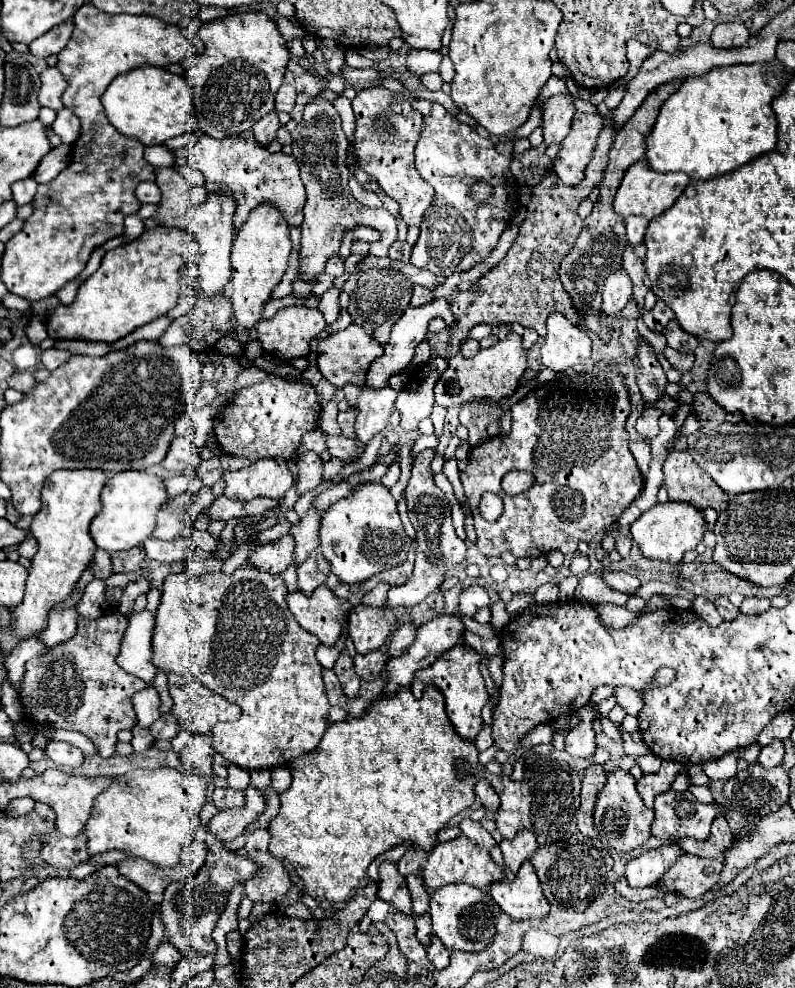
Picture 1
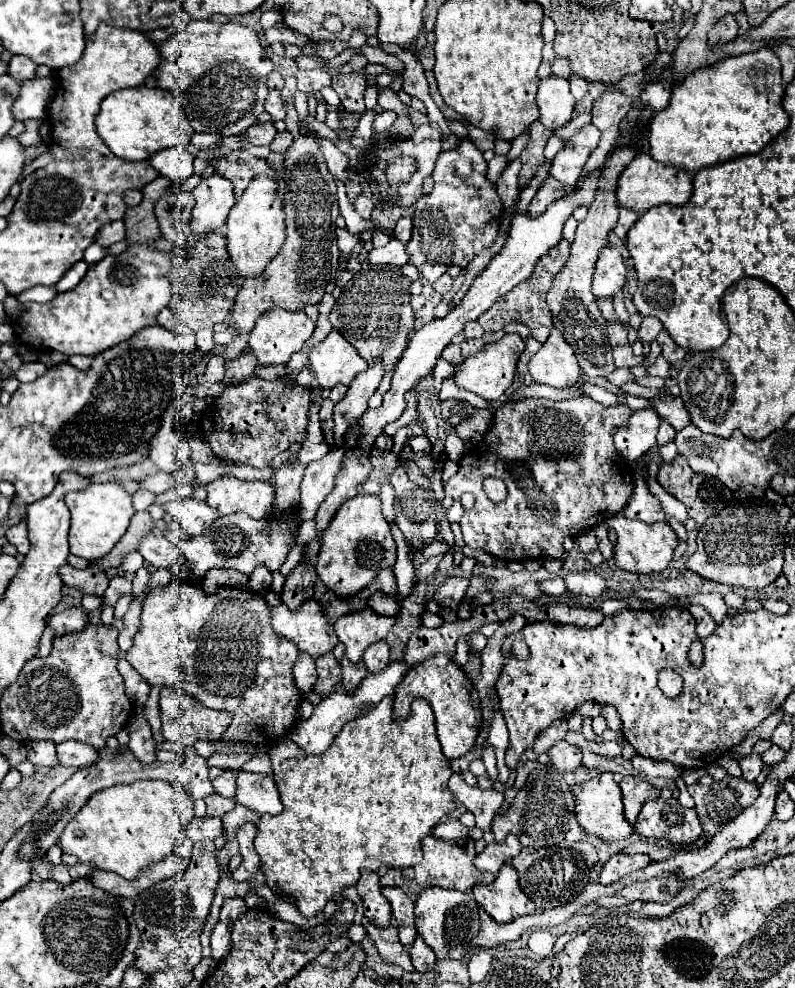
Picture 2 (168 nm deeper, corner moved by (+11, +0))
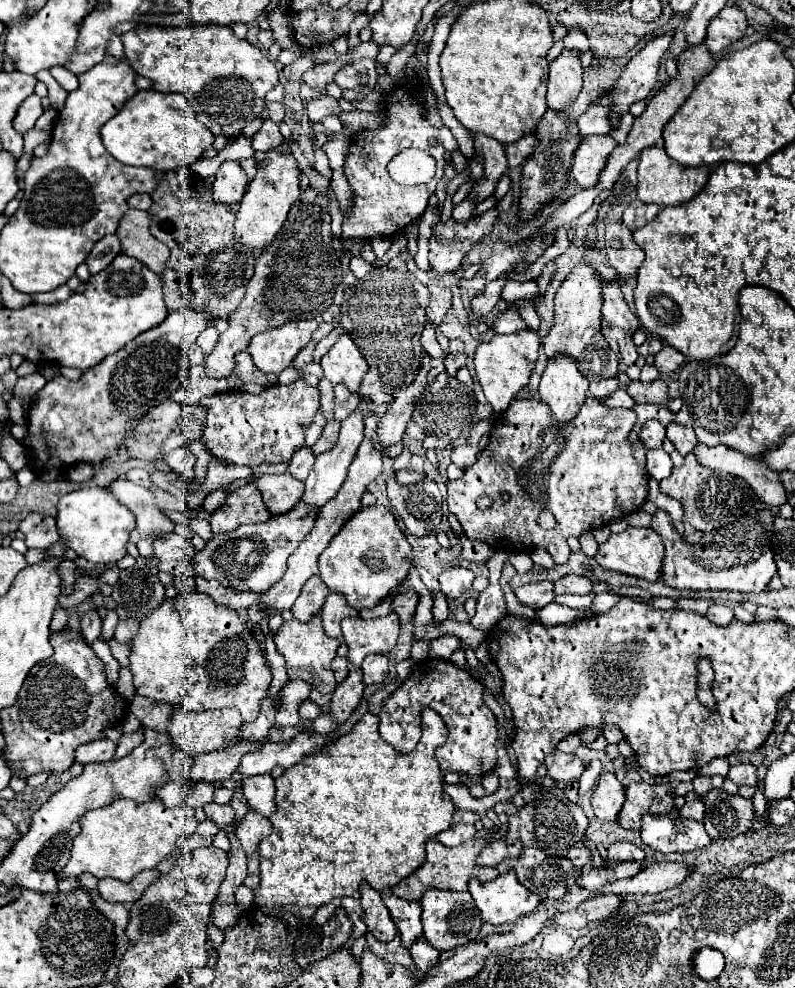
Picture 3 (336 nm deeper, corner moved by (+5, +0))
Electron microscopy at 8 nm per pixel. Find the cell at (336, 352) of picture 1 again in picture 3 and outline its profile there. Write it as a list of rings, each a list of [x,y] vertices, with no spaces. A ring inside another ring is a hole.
[[[348,333],[340,335],[340,339],[320,359],[320,365],[324,369],[324,377],[332,385],[344,383],[352,393],[358,393],[360,381],[368,371],[366,359],[362,357],[354,341],[348,337]]]

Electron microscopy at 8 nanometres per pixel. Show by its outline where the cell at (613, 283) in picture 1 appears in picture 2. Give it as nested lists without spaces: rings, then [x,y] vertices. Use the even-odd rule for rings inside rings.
[[[604,247],[600,253],[600,259],[596,263],[596,273],[594,273],[594,285],[592,291],[598,297],[610,297],[618,293],[626,283],[626,265],[624,257],[612,249]]]

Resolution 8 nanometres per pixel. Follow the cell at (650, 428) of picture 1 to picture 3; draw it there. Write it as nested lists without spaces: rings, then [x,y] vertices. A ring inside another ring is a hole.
[[[652,419],[652,421],[644,423],[642,429],[640,429],[640,441],[644,443],[646,449],[662,447],[664,437],[666,437],[666,427],[658,419]]]

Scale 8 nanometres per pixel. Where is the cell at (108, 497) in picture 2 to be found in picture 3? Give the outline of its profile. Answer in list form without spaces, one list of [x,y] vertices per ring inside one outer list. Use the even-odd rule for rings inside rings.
[[[82,487],[58,501],[58,533],[68,539],[68,547],[92,563],[118,563],[126,555],[130,531],[136,527],[134,513],[102,487]]]

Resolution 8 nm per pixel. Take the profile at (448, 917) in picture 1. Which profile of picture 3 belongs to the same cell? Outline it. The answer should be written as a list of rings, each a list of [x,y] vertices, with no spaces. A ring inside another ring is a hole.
[[[428,889],[422,899],[422,927],[424,937],[428,943],[438,951],[448,951],[466,945],[466,941],[474,941],[478,937],[478,931],[482,929],[482,917],[478,913],[478,907],[474,905],[474,899],[468,891],[442,891],[442,889]]]

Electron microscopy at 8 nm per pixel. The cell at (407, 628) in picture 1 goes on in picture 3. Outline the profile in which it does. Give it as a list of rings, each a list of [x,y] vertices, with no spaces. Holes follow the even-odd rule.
[[[376,653],[376,655],[368,655],[364,661],[362,661],[362,673],[364,673],[364,681],[366,685],[372,685],[372,683],[382,683],[388,675],[388,655],[384,653]]]

